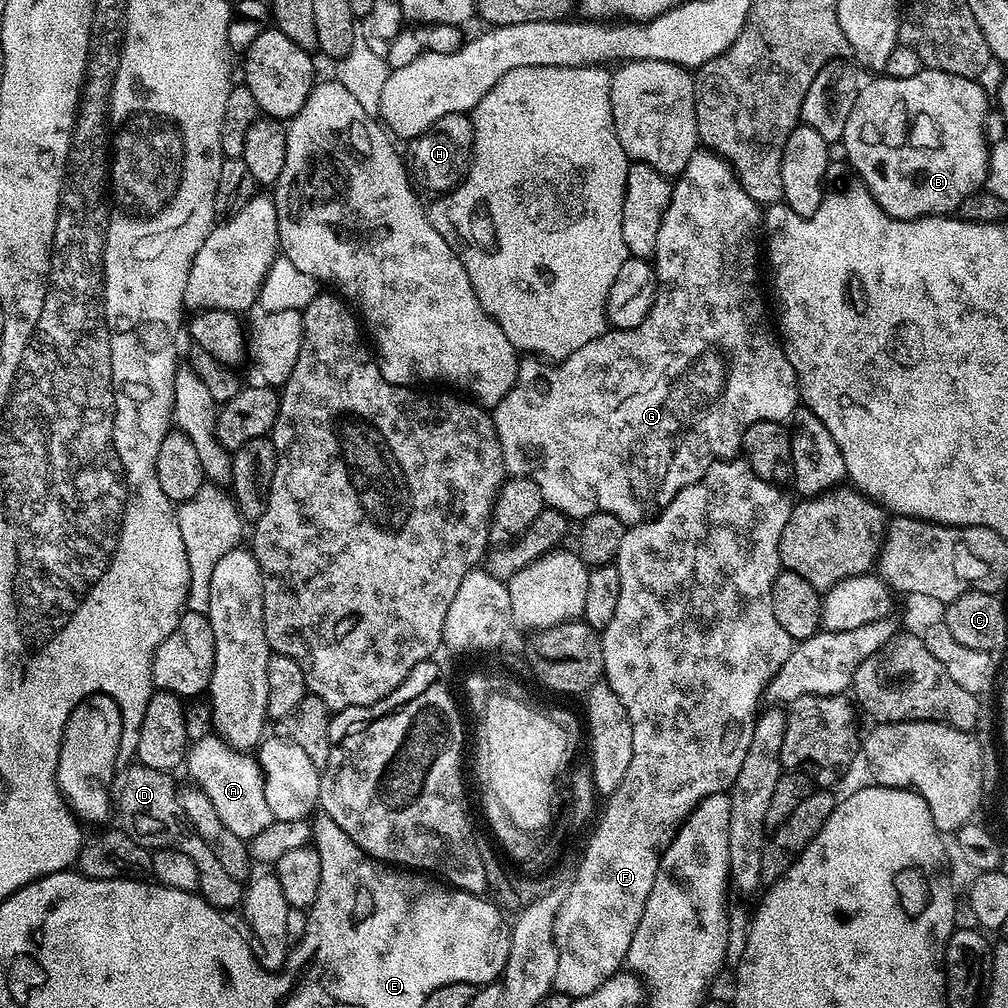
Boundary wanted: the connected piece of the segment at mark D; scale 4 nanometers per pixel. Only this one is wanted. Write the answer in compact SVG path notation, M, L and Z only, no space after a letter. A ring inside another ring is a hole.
M138 762L132 764L124 773L119 773L120 789L114 792L114 816L120 819L119 827L125 834L135 840L145 850L173 848L191 858L196 864L200 886L199 895L214 908L235 909L241 903L242 888L232 877L221 870L220 863L209 852L204 841L195 834L190 834L189 825L180 809L180 797L177 785L172 785L172 776L166 772L150 770Z

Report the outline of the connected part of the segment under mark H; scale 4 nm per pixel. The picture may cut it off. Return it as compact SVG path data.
M463 112L458 114L446 114L446 118L438 118L434 126L430 126L420 136L407 141L408 156L406 152L406 172L411 183L417 189L425 188L431 194L444 194L456 187L458 181L463 177L470 159L472 146L472 121Z

